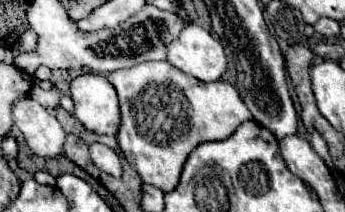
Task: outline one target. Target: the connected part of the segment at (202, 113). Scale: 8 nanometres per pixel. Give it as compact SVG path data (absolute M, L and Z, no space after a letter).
M143 62L115 70L107 80L117 90L123 114L117 132L119 148L141 180L161 192L171 192L177 186L183 164L197 144L225 140L241 122L251 118L251 112L231 84L223 80L205 84L169 62Z

